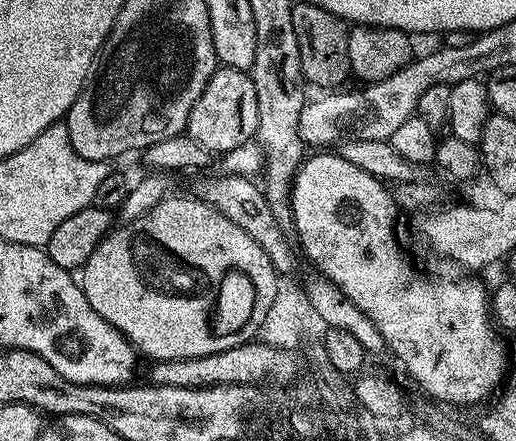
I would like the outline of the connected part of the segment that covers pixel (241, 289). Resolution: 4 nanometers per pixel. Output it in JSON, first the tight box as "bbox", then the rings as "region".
{"bbox":[79,195,278,361],"region":[[[169,195],[158,203],[158,207],[154,207],[146,215],[121,224],[119,227],[109,232],[99,247],[90,255],[88,262],[82,266],[84,277],[81,276],[79,282],[86,299],[90,299],[90,307],[94,307],[94,311],[98,311],[98,315],[102,315],[102,319],[106,319],[106,323],[114,326],[131,343],[137,354],[144,356],[145,353],[152,361],[205,357],[206,355],[214,355],[218,351],[226,351],[230,347],[244,345],[259,334],[263,320],[266,318],[266,311],[269,311],[274,300],[278,274],[274,266],[271,265],[270,259],[267,258],[266,251],[246,231],[242,231],[222,211],[216,209],[215,205],[204,199],[203,201],[195,201],[192,197]]]}

